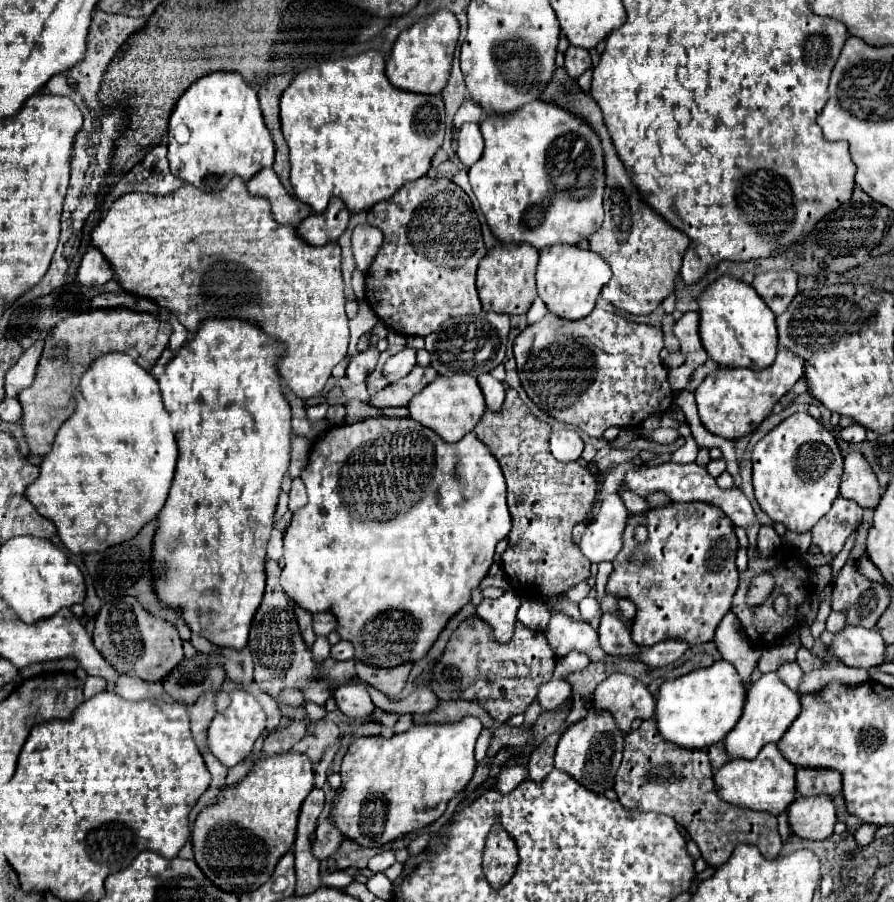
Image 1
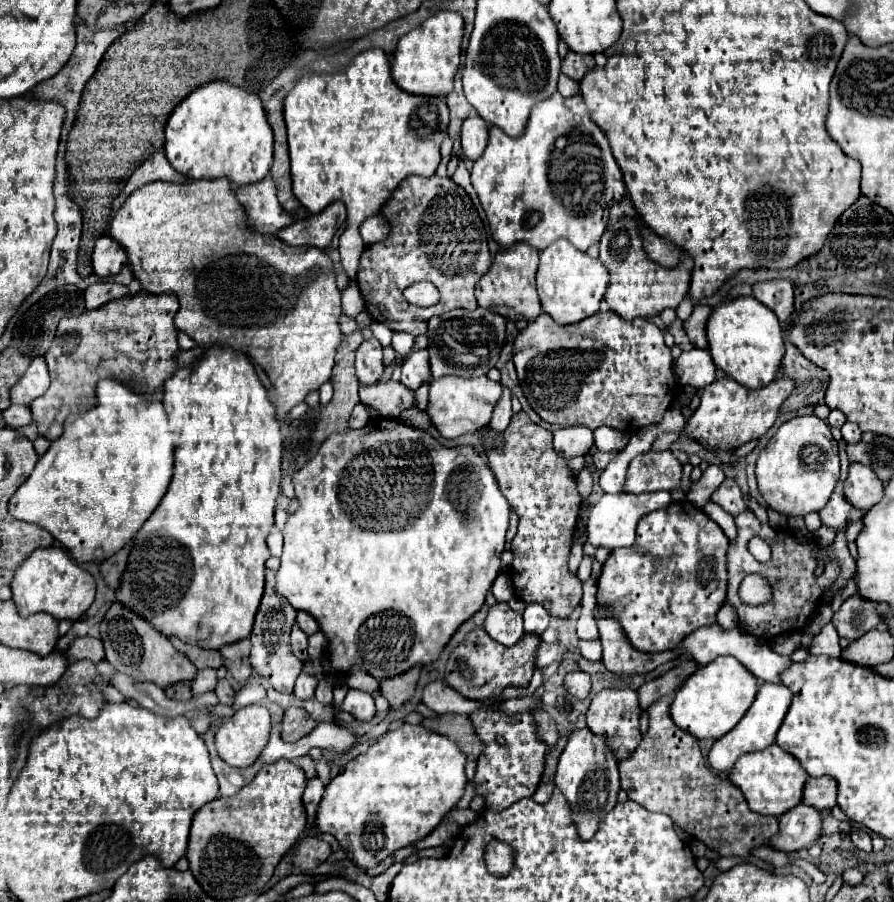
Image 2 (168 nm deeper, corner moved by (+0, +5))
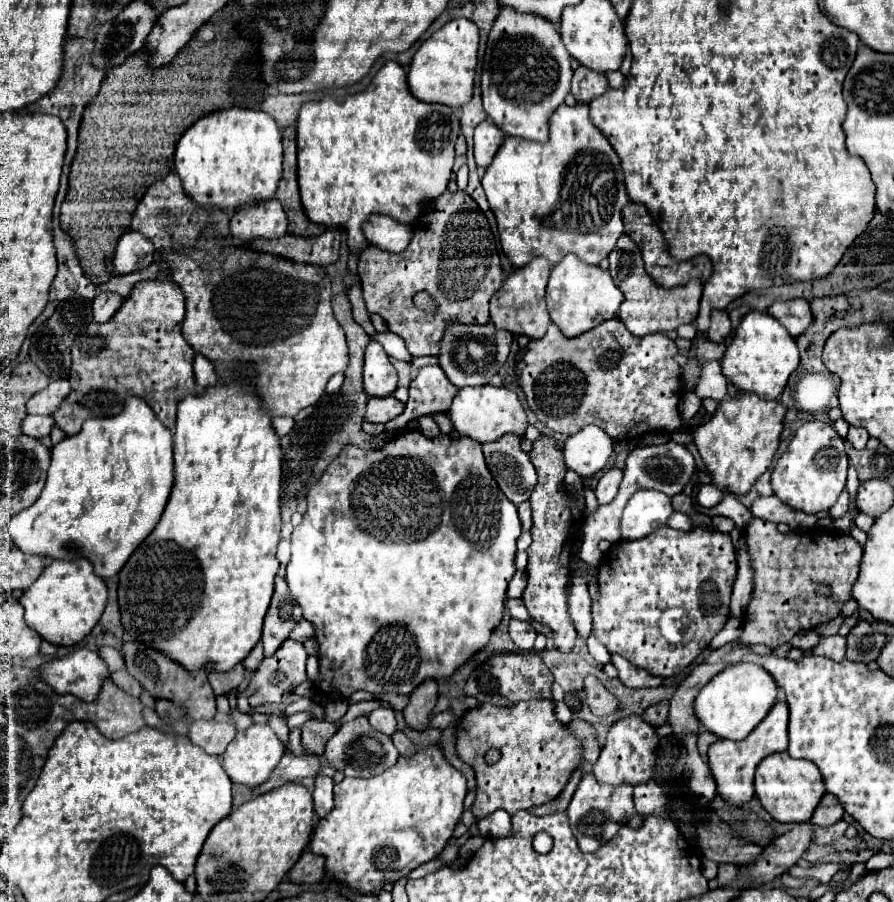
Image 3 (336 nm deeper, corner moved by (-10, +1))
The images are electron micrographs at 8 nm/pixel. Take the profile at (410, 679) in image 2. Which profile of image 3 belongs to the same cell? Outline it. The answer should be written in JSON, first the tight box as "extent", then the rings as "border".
{"extent":[404,678,438,730],"border":[[[432,678],[424,680],[408,696],[408,704],[404,708],[404,720],[410,728],[414,728],[414,730],[428,728],[428,714],[432,712],[434,704],[436,704],[436,696],[438,696],[438,688]]]}

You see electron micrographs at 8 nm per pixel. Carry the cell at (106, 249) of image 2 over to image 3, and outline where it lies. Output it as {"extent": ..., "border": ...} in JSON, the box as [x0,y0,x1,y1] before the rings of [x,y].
{"extent":[114,232,154,274],"border":[[[126,232],[114,248],[114,272],[130,274],[154,262],[154,246],[140,232]]]}

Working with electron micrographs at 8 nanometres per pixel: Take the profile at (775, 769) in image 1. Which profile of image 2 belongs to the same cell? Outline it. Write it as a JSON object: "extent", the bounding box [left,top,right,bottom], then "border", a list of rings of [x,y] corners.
{"extent":[730,744,808,816],"border":[[[772,744],[760,752],[740,756],[734,768],[730,770],[730,780],[742,790],[750,810],[770,816],[782,816],[784,812],[802,802],[802,790],[808,780],[808,774],[802,770],[800,762],[792,754]]]}

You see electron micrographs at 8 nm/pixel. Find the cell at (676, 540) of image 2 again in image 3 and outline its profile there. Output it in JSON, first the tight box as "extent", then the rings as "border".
{"extent":[592,526,738,676],"border":[[[662,526],[640,542],[618,542],[612,546],[598,568],[600,598],[592,604],[594,632],[610,652],[616,652],[632,664],[660,674],[676,676],[710,644],[730,618],[728,602],[736,580],[738,564],[730,534],[716,528],[694,526],[690,532]]]}

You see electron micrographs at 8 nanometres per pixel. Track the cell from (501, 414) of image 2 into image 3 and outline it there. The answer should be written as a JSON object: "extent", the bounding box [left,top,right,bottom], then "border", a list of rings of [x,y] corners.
{"extent":[482,434,536,504],"border":[[[504,434],[496,442],[488,442],[482,448],[488,470],[506,498],[514,504],[528,500],[532,486],[536,486],[536,470],[528,454],[520,450],[520,438],[516,434]]]}

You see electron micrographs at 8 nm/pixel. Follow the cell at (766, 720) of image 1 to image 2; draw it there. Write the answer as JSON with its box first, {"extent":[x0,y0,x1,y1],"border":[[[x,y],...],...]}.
{"extent":[708,684,792,772],"border":[[[762,684],[758,688],[758,694],[756,694],[756,700],[752,702],[750,710],[744,714],[744,718],[722,738],[718,738],[714,742],[714,746],[710,748],[708,752],[708,762],[714,770],[718,772],[730,772],[734,762],[746,754],[746,752],[754,752],[754,750],[762,750],[762,748],[768,748],[770,744],[774,744],[774,738],[776,738],[776,732],[786,716],[786,710],[790,706],[790,698],[792,698],[792,692],[784,686],[784,684]]]}

